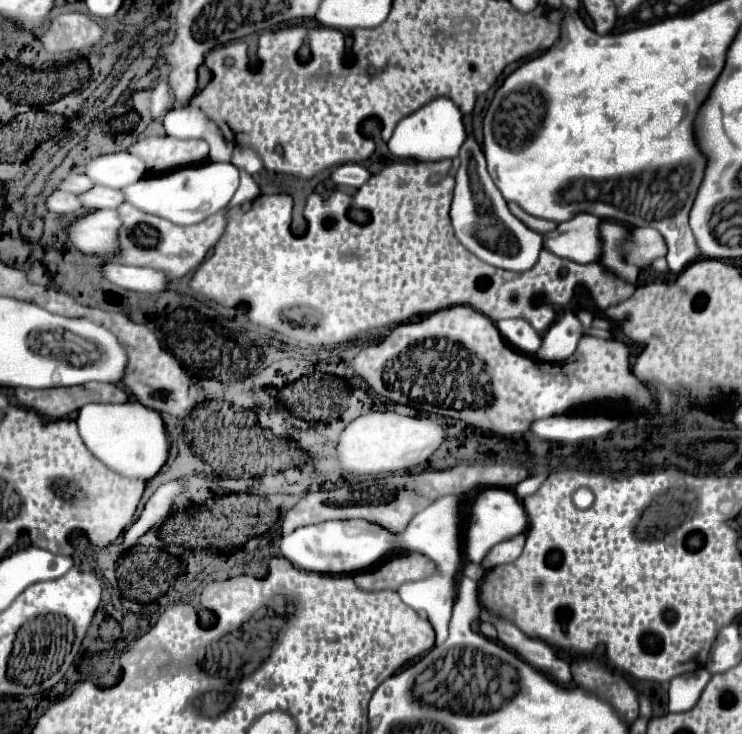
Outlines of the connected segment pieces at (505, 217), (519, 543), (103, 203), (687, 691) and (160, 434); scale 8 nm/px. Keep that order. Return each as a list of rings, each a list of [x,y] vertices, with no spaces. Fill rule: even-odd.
[[[469,133],[465,143],[461,145],[459,159],[461,165],[455,175],[455,197],[451,205],[451,221],[459,243],[493,267],[515,273],[529,271],[537,263],[537,257],[543,249],[541,235],[531,231],[517,217],[511,215],[507,201],[501,197],[499,189],[487,173],[483,149],[475,141],[473,133]]]
[[[517,535],[517,537],[513,537],[513,539],[505,539],[503,543],[497,543],[497,545],[489,551],[489,555],[485,555],[485,559],[483,559],[483,563],[481,563],[483,571],[487,573],[487,571],[493,569],[495,565],[515,561],[515,559],[521,555],[523,545],[525,545],[525,535]]]
[[[93,187],[77,197],[85,209],[117,209],[123,203],[121,191],[109,187]]]
[[[697,669],[693,673],[683,673],[675,679],[671,679],[671,687],[669,687],[669,711],[673,713],[681,713],[692,709],[699,699],[703,691],[703,687],[707,685],[711,677],[711,673],[707,669]]]
[[[89,403],[77,417],[79,435],[87,449],[111,471],[123,477],[135,477],[149,481],[167,461],[167,437],[163,419],[157,411],[145,409],[141,403]]]

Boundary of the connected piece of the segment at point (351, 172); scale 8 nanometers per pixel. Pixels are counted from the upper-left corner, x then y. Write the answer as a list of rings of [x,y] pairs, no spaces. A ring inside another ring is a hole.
[[[345,163],[345,165],[339,165],[333,173],[331,173],[331,179],[337,183],[337,185],[347,185],[347,187],[361,187],[365,181],[369,181],[371,173],[361,165],[361,163]]]

